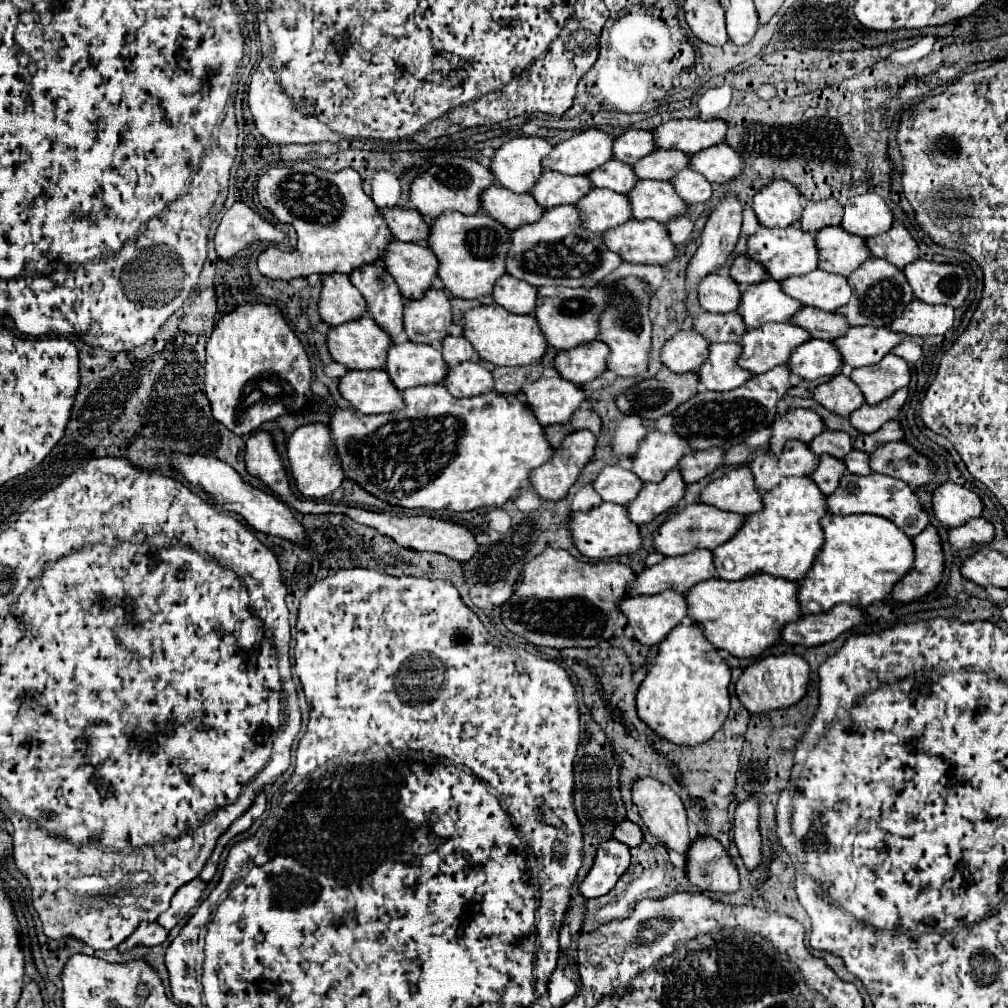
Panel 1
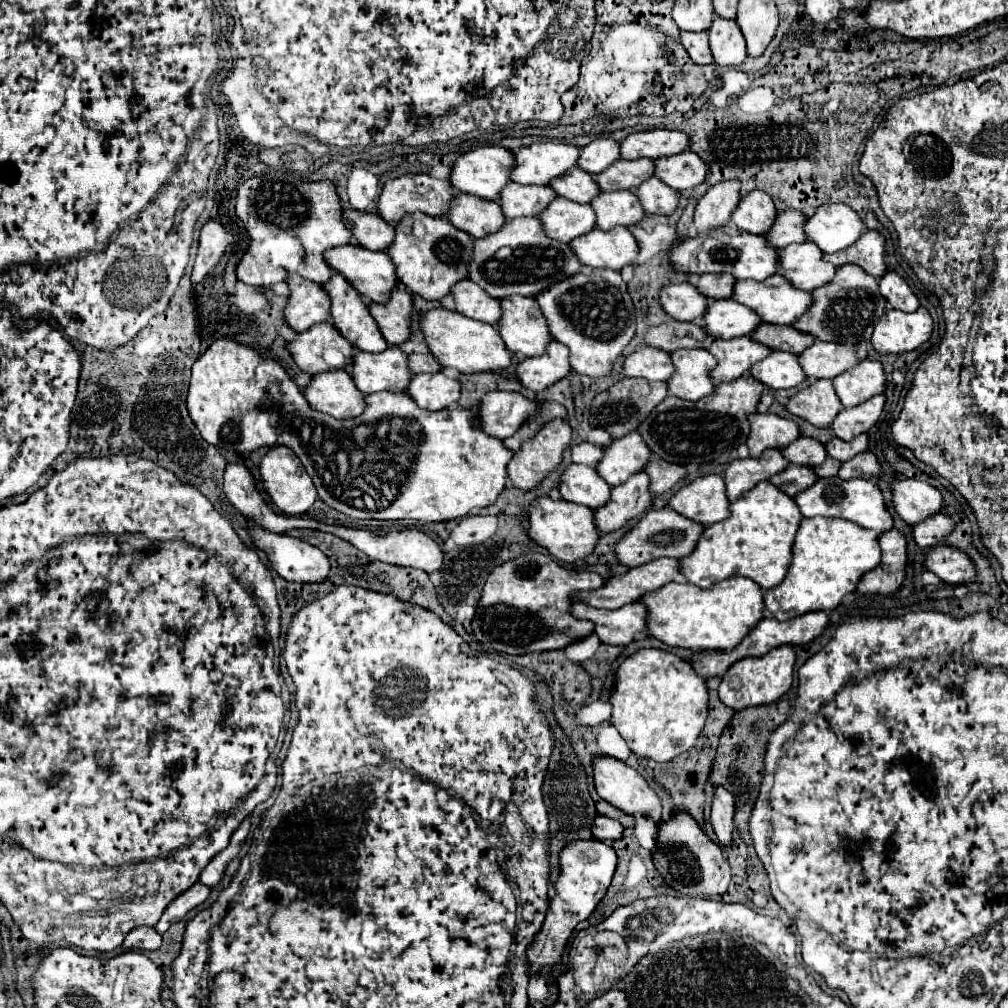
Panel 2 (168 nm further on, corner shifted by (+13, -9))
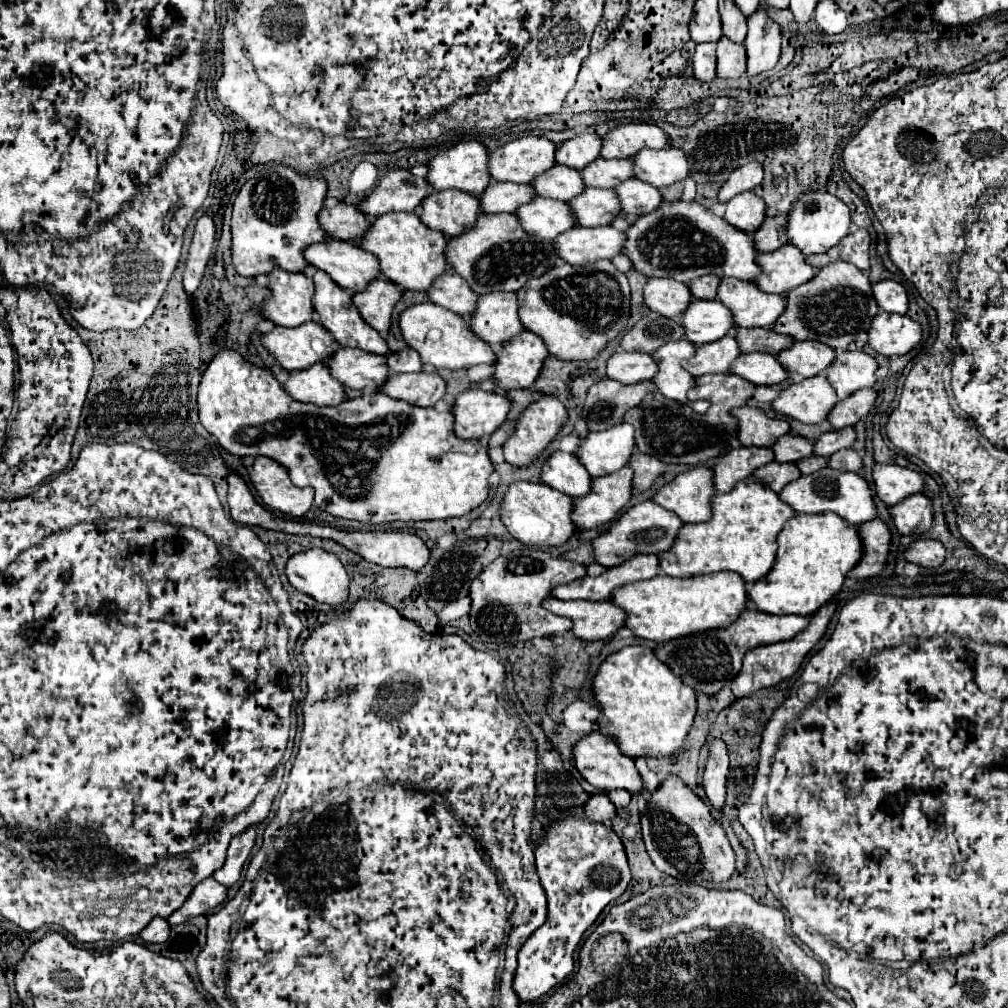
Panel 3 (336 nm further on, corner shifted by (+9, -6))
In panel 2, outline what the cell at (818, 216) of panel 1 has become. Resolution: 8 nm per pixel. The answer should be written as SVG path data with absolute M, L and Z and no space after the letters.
M782 211L776 215L774 225L766 233L766 243L774 249L782 249L790 243L804 243L806 233L802 233L802 221L806 217L798 211Z

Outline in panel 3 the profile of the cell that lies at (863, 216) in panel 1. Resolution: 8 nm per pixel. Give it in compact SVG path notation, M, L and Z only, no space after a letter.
M806 192L800 200L796 200L790 220L788 220L788 242L798 246L806 256L826 252L834 248L848 232L850 232L850 210L848 206L828 192Z

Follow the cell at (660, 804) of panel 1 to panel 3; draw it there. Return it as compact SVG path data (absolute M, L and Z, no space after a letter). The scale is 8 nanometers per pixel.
M592 732L586 738L582 738L576 746L574 746L574 764L580 770L580 774L598 790L614 790L614 788L624 788L630 794L640 794L642 792L642 778L634 766L634 760L624 756L620 752L620 748L616 746L614 740L606 738L604 734Z

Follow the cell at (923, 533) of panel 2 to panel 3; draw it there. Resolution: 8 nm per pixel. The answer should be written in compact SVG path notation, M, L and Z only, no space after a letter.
M916 494L906 498L904 502L890 508L890 514L894 518L894 524L900 534L906 536L920 536L922 532L930 530L934 522L934 510L932 500L924 494Z

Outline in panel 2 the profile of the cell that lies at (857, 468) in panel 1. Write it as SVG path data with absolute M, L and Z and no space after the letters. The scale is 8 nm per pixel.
M828 457L824 463L812 467L812 471L814 471L818 477L832 477L832 475L838 473L838 469L840 469L840 461L834 461L832 457Z

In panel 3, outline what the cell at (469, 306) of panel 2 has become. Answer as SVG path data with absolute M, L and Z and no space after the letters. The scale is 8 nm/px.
M458 274L440 276L426 294L434 304L444 306L460 316L470 316L478 306L478 294L474 294L474 290L470 290L466 280L458 278Z

